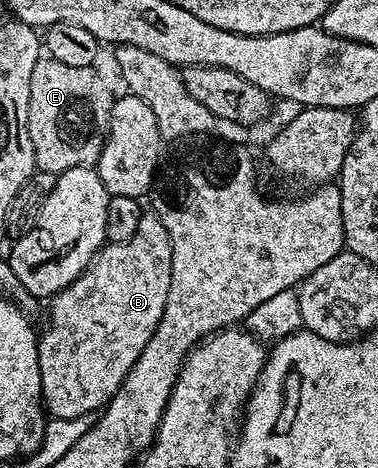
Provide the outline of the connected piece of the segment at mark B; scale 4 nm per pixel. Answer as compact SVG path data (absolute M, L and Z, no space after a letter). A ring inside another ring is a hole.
M145 211L144 217L138 222L138 230L134 230L134 238L126 238L126 242L117 244L105 243L104 247L97 252L96 257L88 263L88 269L84 271L70 286L66 286L56 295L51 297L52 309L47 309L46 320L48 316L48 329L41 331L38 336L38 366L40 367L40 394L43 407L46 409L49 417L58 419L78 418L82 414L91 412L99 413L104 405L111 400L113 394L122 386L126 374L138 362L142 350L146 350L146 342L154 334L158 322L162 318L162 310L166 306L166 294L170 290L170 266L172 265L172 247L170 246L170 234L166 226L156 217L155 212Z

